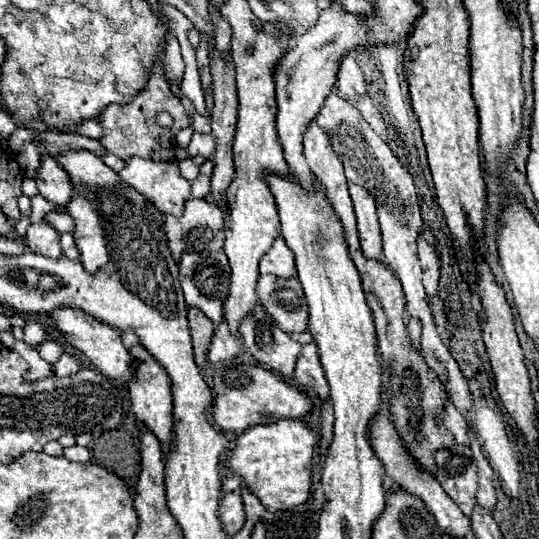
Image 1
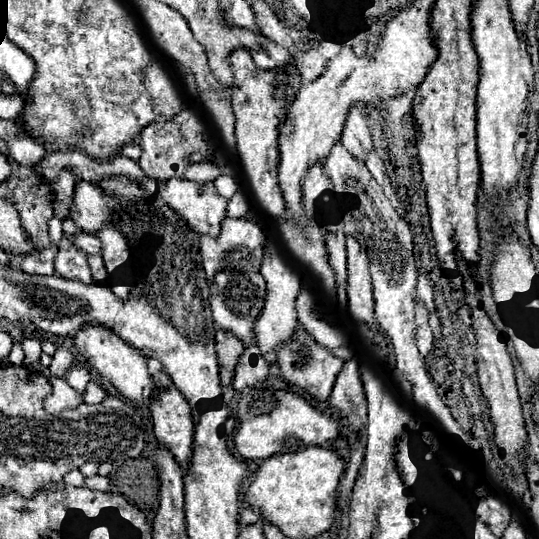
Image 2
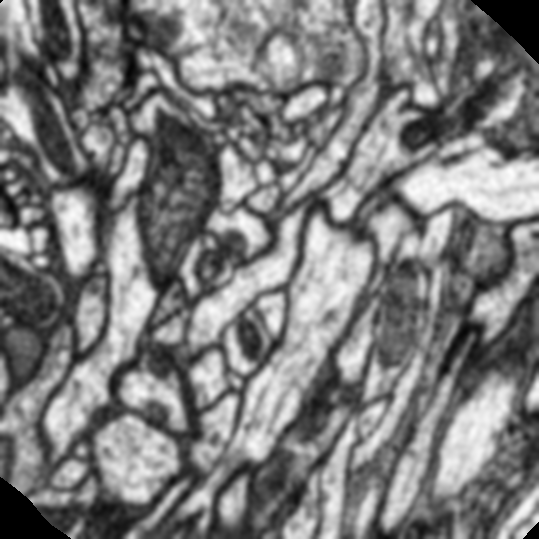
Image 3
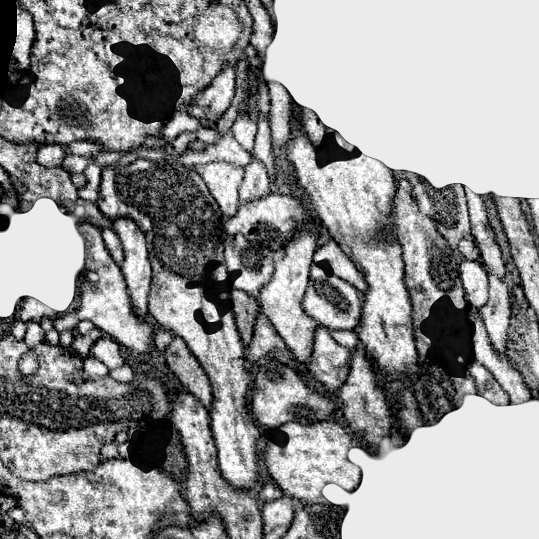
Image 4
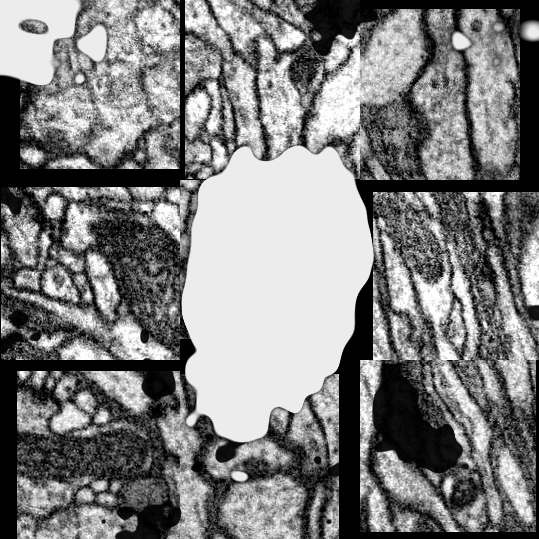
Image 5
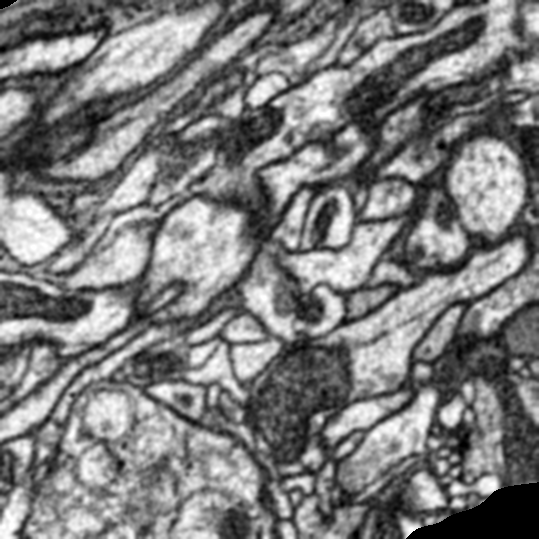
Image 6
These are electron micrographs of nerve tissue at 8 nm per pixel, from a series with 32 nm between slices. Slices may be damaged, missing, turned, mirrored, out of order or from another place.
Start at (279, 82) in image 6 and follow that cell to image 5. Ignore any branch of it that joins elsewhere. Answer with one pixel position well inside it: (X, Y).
(457, 331)

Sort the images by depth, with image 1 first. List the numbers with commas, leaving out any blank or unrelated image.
1, 2, 5, 3, 4, 6

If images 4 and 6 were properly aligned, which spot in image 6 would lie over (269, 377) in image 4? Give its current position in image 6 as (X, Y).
(420, 253)

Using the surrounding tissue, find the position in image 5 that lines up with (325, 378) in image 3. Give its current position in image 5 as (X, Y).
(395, 330)

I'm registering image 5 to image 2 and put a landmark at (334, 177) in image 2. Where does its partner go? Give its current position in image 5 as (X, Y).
(354, 163)

